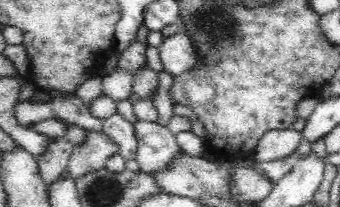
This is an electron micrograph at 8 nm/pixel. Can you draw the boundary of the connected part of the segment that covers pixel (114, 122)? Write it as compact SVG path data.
M114 114L107 118L98 118L92 115L84 115L80 119L80 127L86 132L97 131L108 135L118 146L119 155L125 160L136 160L137 139L135 139L135 129L122 114Z

